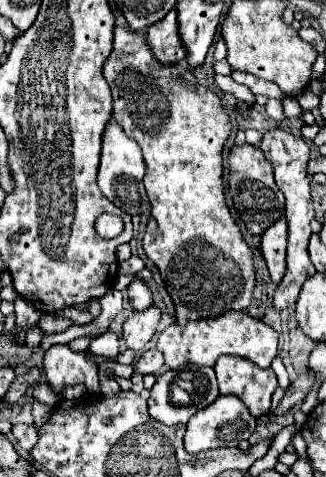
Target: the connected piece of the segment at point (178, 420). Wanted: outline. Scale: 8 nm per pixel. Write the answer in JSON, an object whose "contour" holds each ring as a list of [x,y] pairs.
{"contour":[[[167,370],[157,376],[155,386],[151,388],[151,398],[147,400],[149,404],[149,414],[157,422],[165,426],[173,424],[185,424],[197,410],[199,406],[177,406],[171,400],[171,382],[173,382],[173,370]]]}

